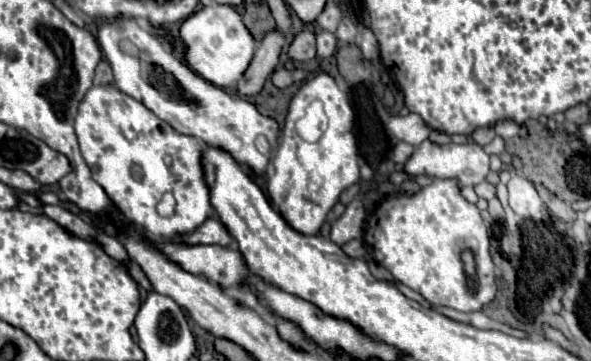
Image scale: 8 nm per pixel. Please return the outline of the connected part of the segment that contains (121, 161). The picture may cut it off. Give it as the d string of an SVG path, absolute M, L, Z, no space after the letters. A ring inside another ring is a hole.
M117 87L89 89L79 105L75 131L93 179L103 187L119 213L147 233L163 239L189 235L189 231L195 231L205 219L215 215L201 165L203 143L177 133L143 103L121 93ZM165 191L175 197L175 213L171 217L161 217L155 209Z

